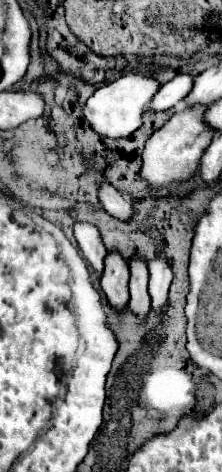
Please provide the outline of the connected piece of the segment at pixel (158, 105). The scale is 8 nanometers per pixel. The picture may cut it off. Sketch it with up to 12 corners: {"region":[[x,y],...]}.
{"region":[[180,73],[158,89],[146,109],[168,111],[192,89],[192,77]]}

